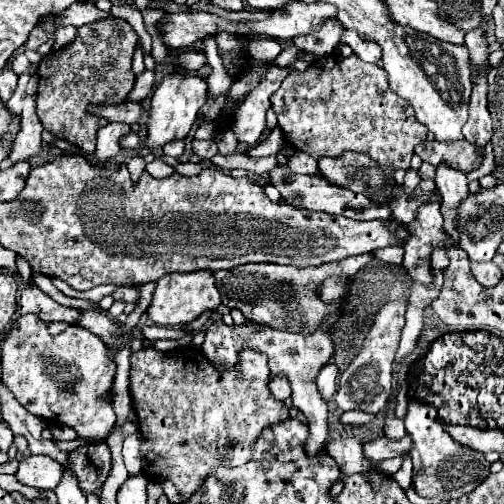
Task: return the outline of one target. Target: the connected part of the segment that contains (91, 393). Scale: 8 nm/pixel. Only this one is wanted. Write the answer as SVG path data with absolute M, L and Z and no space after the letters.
M19 316L3 338L1 368L3 384L31 414L65 424L81 438L105 438L115 426L113 406L101 400L113 384L115 362L107 356L105 344L89 330L67 328L53 336L41 318Z

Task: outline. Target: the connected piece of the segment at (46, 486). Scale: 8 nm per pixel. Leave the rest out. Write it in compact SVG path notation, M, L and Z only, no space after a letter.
M27 456L19 462L15 478L37 490L53 490L63 476L63 466L47 456Z

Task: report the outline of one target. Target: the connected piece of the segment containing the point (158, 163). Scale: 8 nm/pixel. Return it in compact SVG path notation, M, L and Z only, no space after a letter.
M155 158L151 164L147 164L147 168L145 168L153 178L162 179L170 176L175 172L175 169L169 165L167 165L159 158Z

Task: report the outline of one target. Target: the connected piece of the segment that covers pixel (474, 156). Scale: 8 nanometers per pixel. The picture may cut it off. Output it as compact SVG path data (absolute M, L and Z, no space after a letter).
M457 140L457 142L423 142L415 148L415 154L423 160L433 164L435 168L439 166L439 162L447 162L447 166L459 166L459 170L463 172L471 172L475 168L479 168L483 156L477 154L477 148L465 140Z

